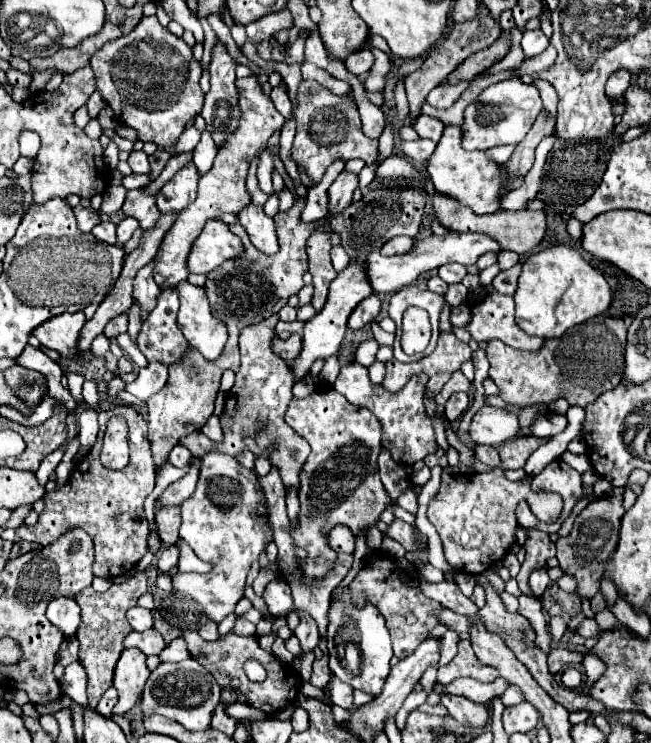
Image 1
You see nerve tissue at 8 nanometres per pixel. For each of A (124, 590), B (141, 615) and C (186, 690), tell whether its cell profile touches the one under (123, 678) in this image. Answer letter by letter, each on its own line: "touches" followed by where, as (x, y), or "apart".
A: touches (115, 666)
B: apart
C: touches (144, 686)

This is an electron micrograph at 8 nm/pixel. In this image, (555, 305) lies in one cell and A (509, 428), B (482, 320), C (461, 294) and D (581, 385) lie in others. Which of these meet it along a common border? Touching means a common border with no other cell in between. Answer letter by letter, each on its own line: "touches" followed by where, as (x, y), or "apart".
A: apart
B: touches (519, 326)
C: apart
D: touches (573, 326)

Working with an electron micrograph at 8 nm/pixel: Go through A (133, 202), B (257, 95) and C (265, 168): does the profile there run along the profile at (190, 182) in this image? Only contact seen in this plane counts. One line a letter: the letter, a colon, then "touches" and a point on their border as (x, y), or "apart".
A: touches (157, 206)
B: touches (195, 196)
C: apart

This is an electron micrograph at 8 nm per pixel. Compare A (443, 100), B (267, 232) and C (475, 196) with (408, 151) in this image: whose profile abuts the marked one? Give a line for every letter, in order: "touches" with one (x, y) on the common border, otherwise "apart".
A: apart
B: apart
C: touches (432, 153)

